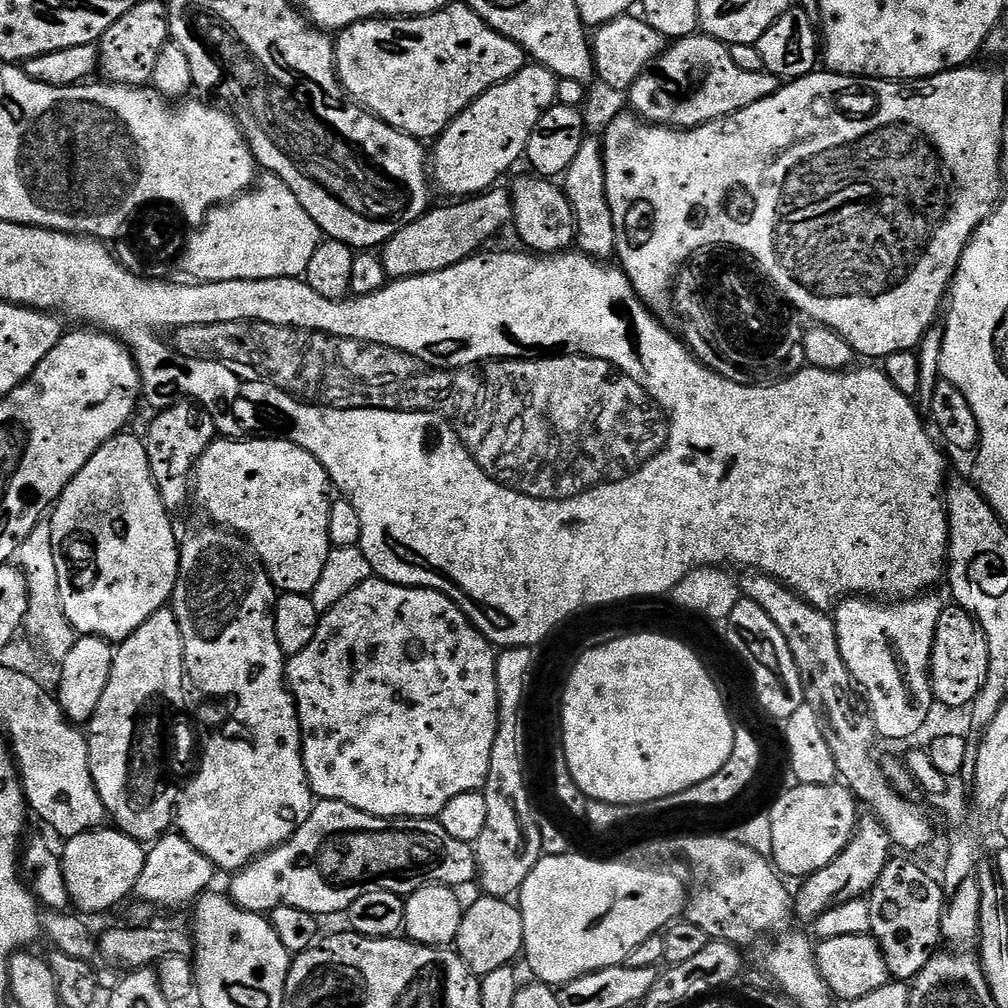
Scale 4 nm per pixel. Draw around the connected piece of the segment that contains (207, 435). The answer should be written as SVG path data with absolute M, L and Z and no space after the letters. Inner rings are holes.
M172 402L168 407L159 409L148 424L148 436L143 437L158 494L169 510L176 510L190 500L196 462L218 436L214 418L210 418L206 409L195 402L180 403L184 404Z

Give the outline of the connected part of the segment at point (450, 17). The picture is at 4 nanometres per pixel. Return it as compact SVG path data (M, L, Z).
M450 2L442 10L431 12L425 16L406 16L403 18L377 18L374 20L363 20L357 24L350 25L339 33L334 40L336 46L336 76L340 80L340 85L344 91L352 97L356 103L368 109L376 119L386 122L392 128L397 128L399 132L404 132L408 136L413 136L415 140L421 142L435 141L440 135L451 126L452 121L474 103L486 90L493 88L495 84L500 84L503 80L510 79L514 74L518 74L526 66L526 53L519 45L502 33L498 33L486 21L479 16L465 2Z

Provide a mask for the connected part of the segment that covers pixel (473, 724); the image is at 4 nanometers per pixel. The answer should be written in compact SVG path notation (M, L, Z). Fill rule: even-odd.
M373 578L350 590L342 602L321 615L318 630L314 638L310 638L310 646L291 657L286 664L286 683L292 697L296 699L296 713L300 719L300 748L304 752L304 769L313 797L346 802L346 806L354 806L354 810L362 810L384 820L426 820L439 817L446 802L458 798L458 794L481 791L490 770L490 754L494 750L494 738L498 734L500 721L497 655L497 649L469 622L467 614L449 596L432 588L406 588L403 584Z

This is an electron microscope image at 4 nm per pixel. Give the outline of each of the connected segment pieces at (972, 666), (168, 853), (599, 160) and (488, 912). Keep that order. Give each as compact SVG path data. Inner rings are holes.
M945 606L940 612L938 626L934 630L930 675L934 700L947 706L971 704L983 688L987 676L986 635L979 622L960 607Z
M165 834L147 849L134 896L156 908L180 908L183 904L191 905L197 897L209 891L215 876L218 876L218 870L206 854L198 854L184 836Z
M585 137L577 157L571 162L562 178L562 187L575 215L574 242L577 249L592 259L609 261L615 255L617 232L614 230L613 214L606 198L603 145L599 137Z
M481 895L481 900L476 900L465 907L464 917L458 926L458 934L454 941L454 950L470 966L475 976L483 977L494 970L502 970L513 963L515 956L519 957L524 951L524 927L522 926L522 914L519 907L511 899L498 896Z

